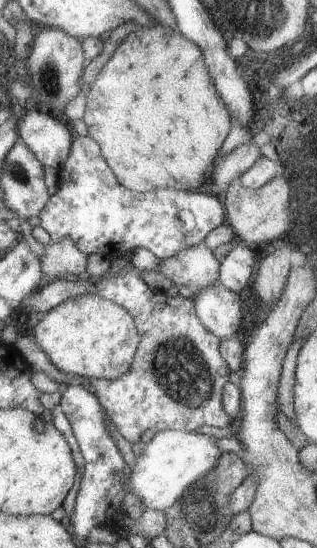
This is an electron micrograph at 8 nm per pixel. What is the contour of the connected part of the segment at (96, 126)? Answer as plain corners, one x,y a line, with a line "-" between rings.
160,24
153,28
139,26
138,30
134,30
130,36
124,38
124,42
114,51
114,56
106,64
103,64
102,70
98,72
98,76
93,75
93,78
94,84
90,86
88,94
85,94
87,105
83,121
88,127
88,136
98,142
102,157
106,160
108,167
123,188
136,193
144,193
155,189
199,192
204,188
207,184
208,176
211,176
215,170
214,160
217,157
216,154
222,148
222,143
226,140
228,132
230,132
230,114
228,114
224,102
218,96
212,77
208,74
202,51
194,42
190,42
179,31
172,31
169,27
164,27

